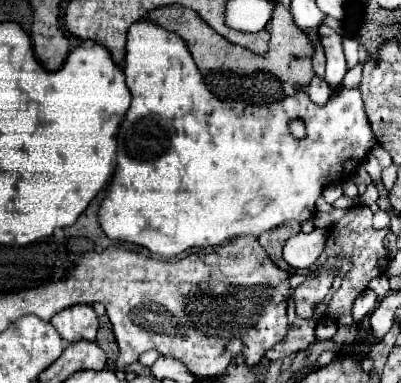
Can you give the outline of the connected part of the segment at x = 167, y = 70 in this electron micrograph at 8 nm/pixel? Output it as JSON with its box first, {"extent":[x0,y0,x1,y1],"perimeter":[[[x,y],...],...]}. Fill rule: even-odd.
{"extent":[100,20,376,258],"perimeter":[[[138,20],[130,26],[128,30],[128,46],[126,46],[126,58],[124,58],[124,74],[126,74],[126,84],[132,92],[132,106],[120,126],[120,132],[118,132],[118,150],[116,150],[116,158],[118,158],[118,166],[116,166],[116,172],[112,176],[112,182],[110,182],[110,190],[100,206],[100,226],[102,230],[108,234],[108,238],[116,238],[116,240],[126,240],[130,244],[138,244],[138,246],[144,246],[148,248],[150,252],[154,254],[160,254],[164,258],[170,258],[170,256],[176,256],[188,248],[194,248],[194,246],[220,246],[222,242],[228,242],[232,238],[238,238],[238,236],[260,236],[262,232],[268,232],[268,230],[274,230],[276,226],[284,224],[286,220],[296,220],[296,222],[304,222],[304,220],[310,220],[314,218],[316,214],[316,200],[322,196],[324,188],[328,184],[332,184],[336,178],[342,178],[346,180],[350,174],[352,174],[352,168],[356,168],[358,164],[362,164],[362,160],[366,158],[366,154],[372,150],[372,146],[376,144],[374,140],[374,134],[370,130],[370,122],[366,118],[366,112],[364,112],[364,104],[362,104],[362,96],[360,96],[360,90],[358,88],[336,88],[334,94],[328,98],[328,102],[324,106],[318,106],[310,100],[310,96],[298,88],[294,96],[284,96],[282,100],[276,100],[272,102],[270,106],[268,104],[262,104],[262,106],[254,106],[254,104],[246,104],[246,102],[236,102],[236,108],[234,108],[234,102],[228,102],[228,100],[220,100],[216,98],[204,84],[204,78],[188,50],[188,46],[184,44],[184,40],[178,36],[178,34],[172,34],[164,28],[160,28],[156,22],[150,22],[150,20]],[[290,118],[302,118],[306,122],[306,128],[308,128],[308,134],[306,138],[298,140],[290,134],[288,130],[288,120]]]}

